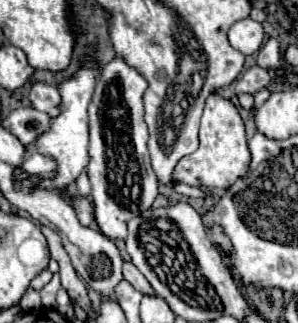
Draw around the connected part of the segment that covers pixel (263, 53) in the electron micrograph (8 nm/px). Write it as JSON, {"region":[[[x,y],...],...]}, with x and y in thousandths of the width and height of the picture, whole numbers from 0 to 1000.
{"region":[[[899,121],[899,133],[886,133],[866,158],[866,201],[879,201],[886,214],[926,214],[940,201],[940,139],[933,139],[933,121]]]}

